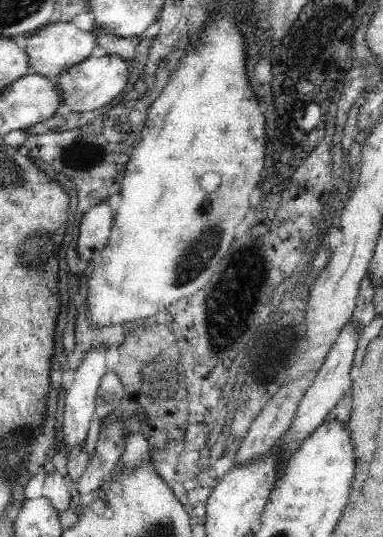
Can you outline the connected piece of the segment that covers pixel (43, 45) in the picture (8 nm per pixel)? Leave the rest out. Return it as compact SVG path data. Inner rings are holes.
M64 21L49 23L29 34L29 40L25 47L26 53L28 53L29 72L50 77L51 79L57 78L71 66L88 58L95 47L97 47L96 35L93 30L84 32L78 29L76 25Z

